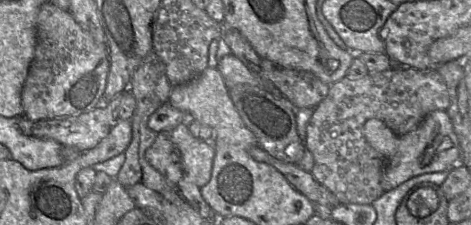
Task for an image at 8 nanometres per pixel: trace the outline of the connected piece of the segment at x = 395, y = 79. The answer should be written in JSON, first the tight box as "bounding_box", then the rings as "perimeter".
{"bounding_box":[304,67,450,204],"perimeter":[[[395,67],[383,72],[369,72],[359,79],[346,76],[330,85],[327,96],[314,108],[307,123],[304,147],[314,158],[311,174],[336,196],[340,204],[371,204],[385,192],[381,178],[386,160],[365,139],[364,123],[376,118],[383,121],[395,134],[404,135],[416,129],[431,112],[446,111],[449,107],[450,97],[446,83],[436,70]]]}

